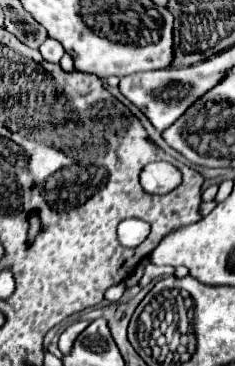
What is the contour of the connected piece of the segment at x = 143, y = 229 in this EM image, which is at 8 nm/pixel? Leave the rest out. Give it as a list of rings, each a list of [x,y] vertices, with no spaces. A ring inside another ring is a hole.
[[[126,219],[118,225],[118,241],[124,247],[138,247],[148,233],[148,223],[140,219]]]

